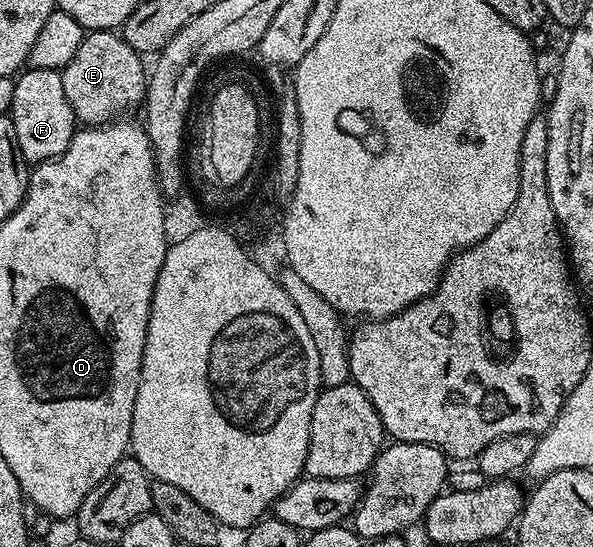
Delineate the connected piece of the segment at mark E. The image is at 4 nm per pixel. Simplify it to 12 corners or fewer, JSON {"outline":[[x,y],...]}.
{"outline":[[89,31],[62,72],[77,120],[107,125],[146,95],[123,34]]}

